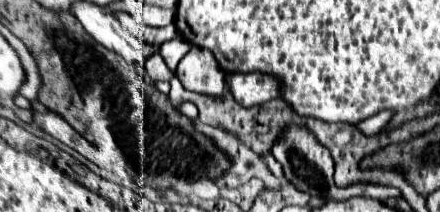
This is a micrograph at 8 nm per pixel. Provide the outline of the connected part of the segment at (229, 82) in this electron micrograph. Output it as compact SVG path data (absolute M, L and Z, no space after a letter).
M262 72L230 74L226 76L226 88L242 106L258 106L268 100L280 98L282 94L282 82L276 76Z

